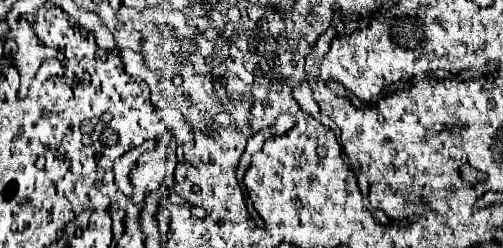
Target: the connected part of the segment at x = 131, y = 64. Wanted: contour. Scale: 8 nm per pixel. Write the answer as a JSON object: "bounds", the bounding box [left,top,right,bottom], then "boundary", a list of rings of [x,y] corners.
{"bounds":[120,50,147,80],"boundary":[[[121,50],[120,56],[125,63],[125,72],[130,76],[140,77],[143,80],[144,72],[147,70],[144,67],[143,56],[131,50]]]}

